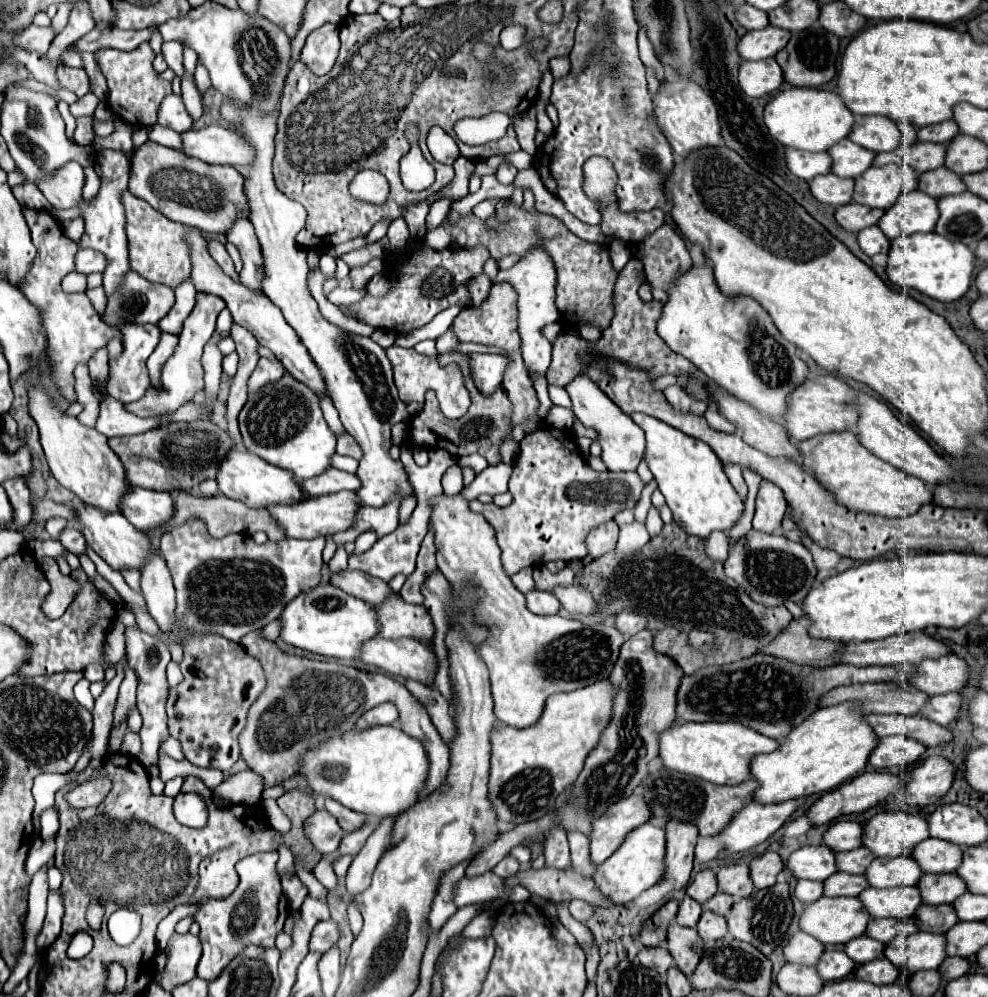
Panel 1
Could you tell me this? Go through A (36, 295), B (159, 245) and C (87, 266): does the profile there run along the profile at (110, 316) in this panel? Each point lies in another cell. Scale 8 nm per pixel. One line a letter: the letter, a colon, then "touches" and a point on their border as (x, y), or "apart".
A: touches (107, 323)
B: touches (151, 281)
C: apart

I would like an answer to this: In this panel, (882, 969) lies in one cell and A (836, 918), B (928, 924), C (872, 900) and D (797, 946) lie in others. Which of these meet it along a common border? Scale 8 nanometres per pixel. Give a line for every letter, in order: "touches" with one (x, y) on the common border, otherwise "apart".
A: apart
B: apart
C: apart
D: apart

